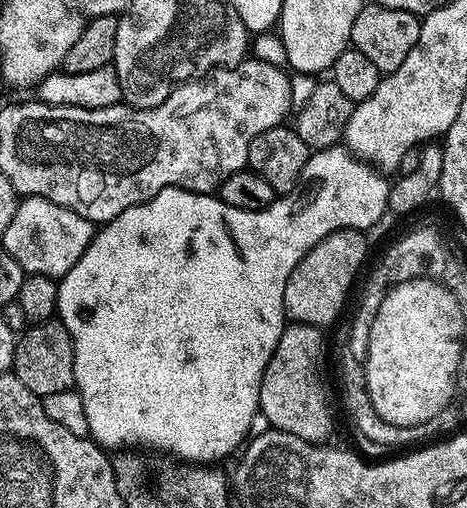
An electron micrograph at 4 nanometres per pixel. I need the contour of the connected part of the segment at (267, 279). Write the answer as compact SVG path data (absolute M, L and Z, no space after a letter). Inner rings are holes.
M347 147L318 149L309 156L303 175L305 182L312 181L312 217L308 213L300 213L296 217L296 201L292 195L281 196L278 203L266 207L262 213L242 213L238 207L224 204L216 195L194 195L185 189L163 189L150 200L122 211L122 215L114 220L103 222L93 232L92 242L86 247L82 259L78 259L78 263L74 263L74 267L70 267L65 277L58 281L58 319L66 331L70 331L74 343L74 388L86 407L91 440L101 447L155 447L160 451L171 451L194 463L216 463L223 453L235 454L242 445L240 437L249 436L249 421L258 412L258 383L264 374L264 365L270 363L272 349L278 347L282 328L282 294L286 291L286 279L290 271L294 271L296 262L301 261L321 237L330 235L336 229L368 231L375 221L382 220L386 214L390 188L389 182L384 182L384 177L383 172L355 156Z

